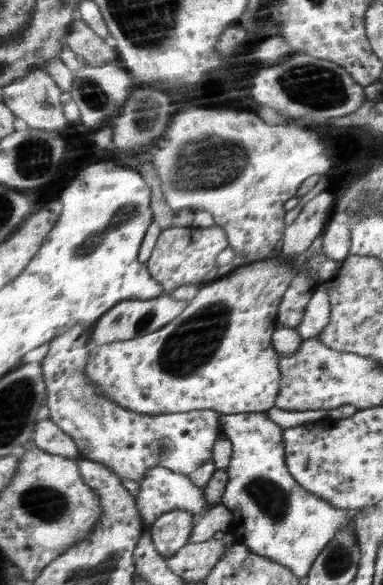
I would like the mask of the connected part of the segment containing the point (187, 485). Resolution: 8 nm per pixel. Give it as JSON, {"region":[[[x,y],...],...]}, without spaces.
{"region":[[[156,466],[148,471],[147,476],[139,482],[138,496],[135,499],[136,510],[144,517],[144,525],[152,523],[161,515],[172,510],[186,510],[190,514],[202,513],[208,510],[208,500],[204,496],[204,489],[196,488],[188,475],[172,473],[168,468]]]}

